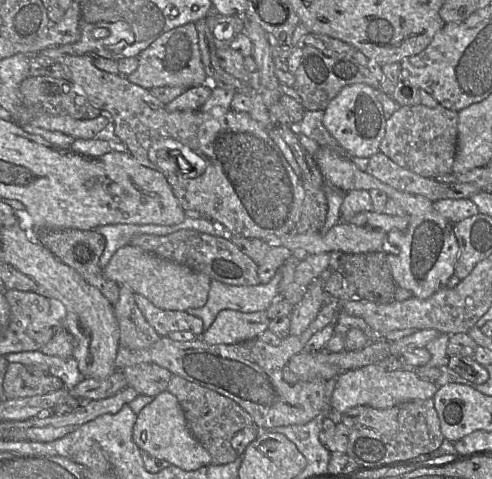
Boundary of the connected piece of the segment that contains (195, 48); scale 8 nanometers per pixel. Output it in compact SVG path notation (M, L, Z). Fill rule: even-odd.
M188 23L163 33L138 55L138 68L126 78L148 90L165 86L191 88L207 84L208 77L201 60L195 23Z

